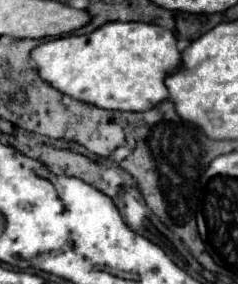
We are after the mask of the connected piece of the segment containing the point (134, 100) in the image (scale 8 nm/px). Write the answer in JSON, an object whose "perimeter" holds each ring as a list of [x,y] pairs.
{"perimeter":[[[105,23],[89,35],[67,35],[31,51],[39,75],[61,93],[103,109],[149,111],[169,97],[165,77],[181,65],[177,39],[169,29],[149,23]]]}

